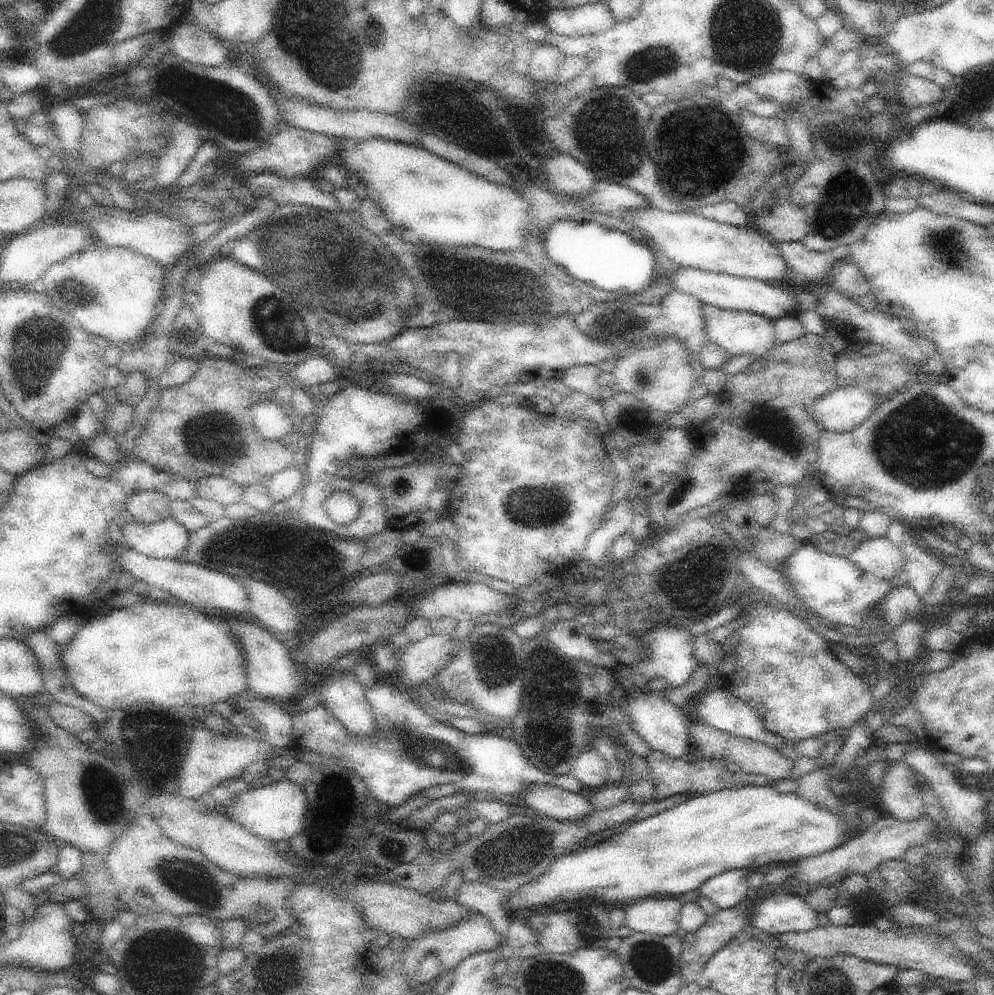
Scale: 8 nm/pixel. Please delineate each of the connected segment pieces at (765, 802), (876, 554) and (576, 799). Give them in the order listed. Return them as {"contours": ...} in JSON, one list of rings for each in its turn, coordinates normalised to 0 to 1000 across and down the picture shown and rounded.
{"contours":[[[[775,788],[731,791],[724,795],[700,798],[698,802],[686,806],[676,814],[670,814],[644,826],[639,825],[628,836],[605,847],[567,857],[553,868],[553,872],[543,882],[539,882],[539,886],[527,888],[513,896],[511,908],[521,920],[536,914],[550,916],[557,913],[555,909],[579,907],[586,903],[602,903],[602,907],[616,907],[628,911],[654,901],[660,902],[662,898],[667,898],[668,902],[690,898],[703,894],[712,884],[730,874],[757,876],[764,874],[766,869],[787,865],[803,868],[813,861],[835,856],[857,844],[861,840],[863,830],[869,832],[869,826],[865,824],[865,814],[867,812],[863,812],[862,805],[857,805],[849,807],[847,818],[841,818],[809,804],[803,798],[786,797]]],[[[891,539],[869,543],[857,555],[854,563],[866,574],[895,584],[910,574],[911,569],[911,561],[905,551],[899,549]]],[[[553,788],[531,790],[525,798],[530,813],[547,816],[551,822],[586,826],[588,820],[594,820],[598,810],[594,808],[591,798],[579,798]]]]}

